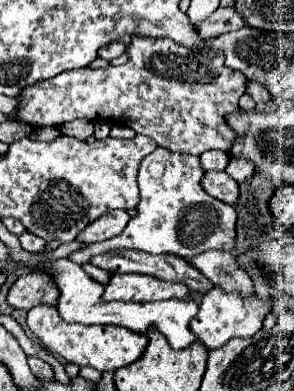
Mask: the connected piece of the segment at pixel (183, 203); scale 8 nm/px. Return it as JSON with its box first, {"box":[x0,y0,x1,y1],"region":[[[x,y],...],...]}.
{"box":[70,147,238,265],"region":[[[162,147],[152,151],[142,159],[142,167],[138,171],[138,187],[140,187],[140,203],[138,215],[130,219],[126,229],[108,241],[88,245],[82,251],[70,255],[70,259],[78,265],[88,263],[90,257],[112,251],[112,249],[138,249],[154,255],[170,253],[178,257],[190,259],[192,255],[200,255],[210,249],[218,251],[234,251],[236,247],[236,221],[238,213],[232,205],[222,203],[206,191],[202,191],[202,175],[198,157],[172,153]]]}

